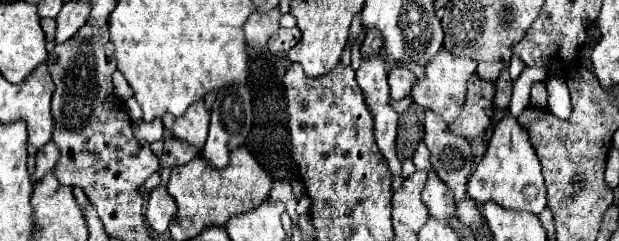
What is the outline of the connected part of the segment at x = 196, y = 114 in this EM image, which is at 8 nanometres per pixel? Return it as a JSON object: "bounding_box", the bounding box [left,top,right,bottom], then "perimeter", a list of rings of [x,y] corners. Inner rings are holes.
{"bounding_box":[162,102,210,150],"perimeter":[[[196,102],[188,108],[188,112],[180,118],[172,118],[172,114],[164,114],[162,118],[164,128],[178,140],[188,142],[196,150],[204,148],[210,124],[210,112],[206,110],[204,102]]]}

